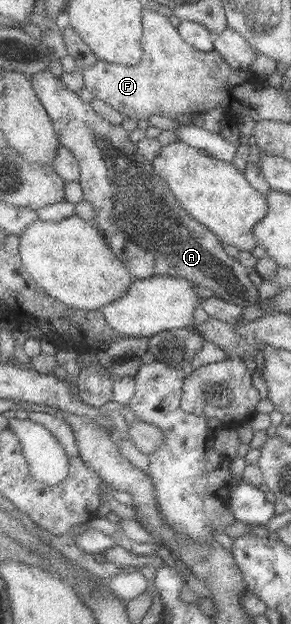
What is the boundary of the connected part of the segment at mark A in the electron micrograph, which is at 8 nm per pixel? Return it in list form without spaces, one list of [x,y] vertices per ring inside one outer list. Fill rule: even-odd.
[[[48,70],[32,76],[40,98],[55,120],[62,145],[70,148],[80,160],[83,173],[81,184],[85,189],[86,201],[91,203],[97,216],[94,226],[105,232],[111,247],[123,257],[134,276],[144,280],[154,276],[188,278],[197,287],[206,287],[214,291],[216,296],[224,297],[243,307],[258,304],[260,288],[256,288],[256,284],[252,282],[251,270],[227,251],[226,244],[220,236],[196,220],[190,212],[186,212],[187,209],[172,192],[170,182],[156,172],[154,161],[148,161],[140,154],[139,144],[130,138],[130,130],[114,124],[100,114],[92,103],[82,100],[76,91],[67,87],[64,76],[56,76]]]

